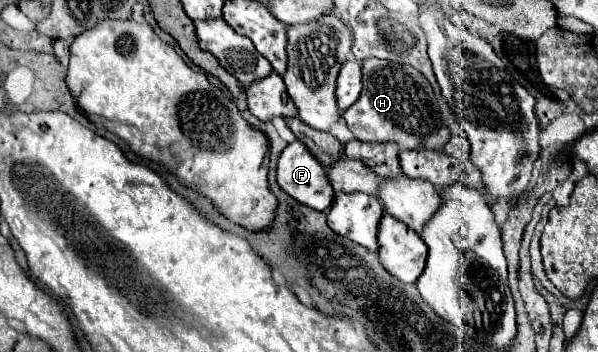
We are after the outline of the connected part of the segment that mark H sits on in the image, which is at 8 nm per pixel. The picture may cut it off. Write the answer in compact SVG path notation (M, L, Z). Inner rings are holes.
M380 58L362 60L362 92L360 98L344 112L344 120L358 140L394 140L400 150L442 150L450 138L450 132L440 118L432 86L424 74L412 66Z

